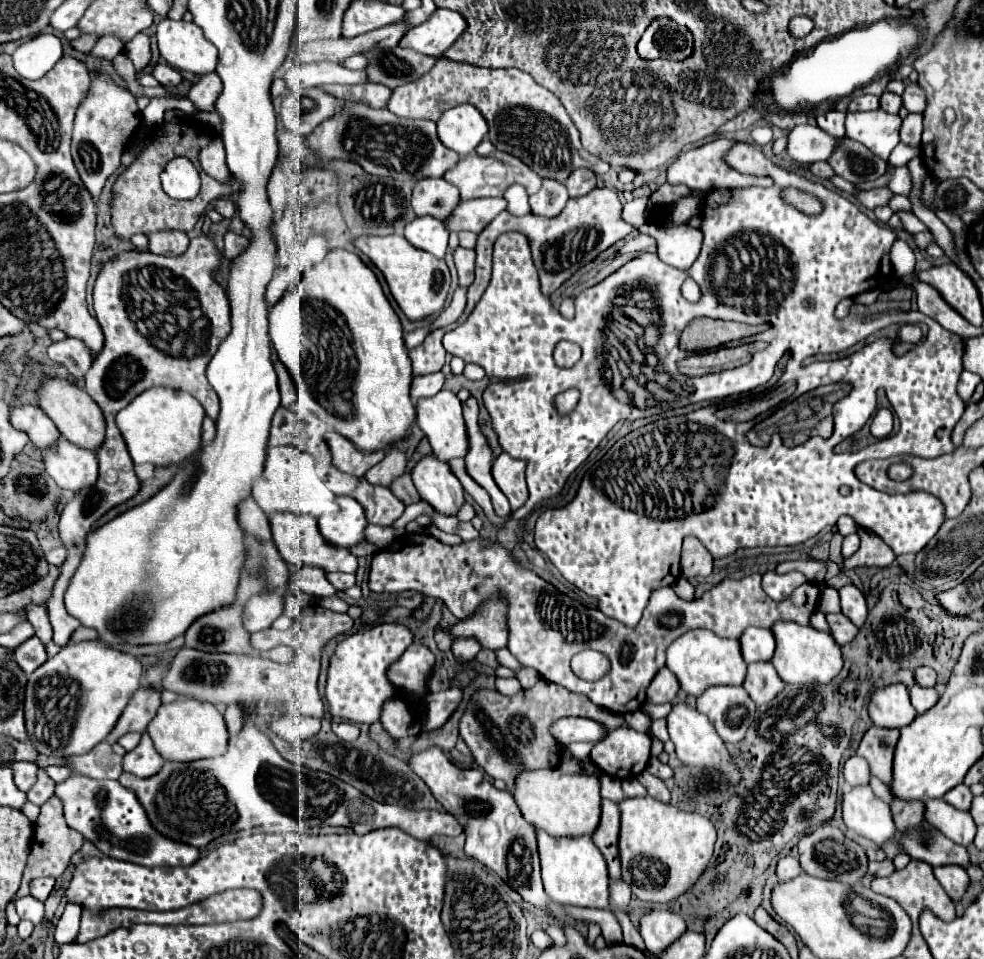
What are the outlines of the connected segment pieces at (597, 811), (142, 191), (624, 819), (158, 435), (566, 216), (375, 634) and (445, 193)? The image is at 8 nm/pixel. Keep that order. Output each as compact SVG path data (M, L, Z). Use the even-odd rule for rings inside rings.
M531 770L523 772L517 782L513 796L519 804L521 814L537 830L545 830L555 838L593 834L601 818L601 786L599 778L589 774L563 776L559 770Z
M187 116L181 122L163 122L161 126L153 128L151 134L147 136L145 146L135 156L135 160L115 180L113 190L111 190L111 218L117 230L117 236L129 240L129 236L137 232L149 234L155 230L173 230L173 228L189 232L197 224L199 216L205 212L207 204L213 198L221 198L221 196L239 192L239 182L235 176L231 176L231 180L225 184L225 182L215 182L215 178L211 178L202 170L199 164L199 150L203 150L203 146L209 146L215 136L203 130L199 122L189 122L189 120L195 120L195 118ZM175 156L187 156L200 174L201 192L193 200L173 200L161 188L159 176L165 164L173 160Z
M651 796L627 798L619 804L619 808L619 856L623 866L623 880L643 902L673 902L699 880L699 876L707 868L707 862L713 856L713 822L709 822L701 814L677 810Z
M155 386L139 394L129 406L125 406L117 414L117 426L127 442L129 454L135 464L153 464L153 466L175 466L181 464L185 458L189 458L193 452L201 448L201 422L205 418L205 410L199 404L197 398L193 398L189 392L183 390L173 390L173 388L163 388Z
M593 188L589 194L585 196L577 196L577 198L569 198L567 206L563 208L563 212L555 218L537 218L535 214L527 214L523 218L513 216L511 212L501 212L481 234L477 240L477 268L475 268L475 282L469 286L469 294L467 294L467 308L461 314L461 318L453 324L461 324L467 320L467 316L473 312L473 308L477 306L477 302L481 300L484 291L489 285L492 273L492 252L493 245L497 238L507 232L507 230L523 230L525 236L529 236L531 242L531 250L533 250L533 258L537 262L537 270L539 270L539 278L541 278L541 288L545 294L555 292L567 278L571 278L581 266L585 266L587 262L591 262L593 258L597 258L597 254L601 254L603 250L607 250L609 246L613 246L615 242L627 238L629 234L637 232L635 226L631 226L629 222L625 222L621 218L621 210L623 204L619 202L619 196L615 190L611 188Z
M377 624L357 630L341 640L329 660L325 698L331 716L343 716L357 724L373 724L381 720L383 706L401 698L401 690L387 678L387 670L397 662L407 646L413 644L413 632L403 624Z
M423 178L413 188L411 204L417 216L433 216L445 222L459 204L459 190L443 178Z

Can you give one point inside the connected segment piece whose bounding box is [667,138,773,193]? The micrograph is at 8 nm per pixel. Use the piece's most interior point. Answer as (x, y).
(705, 168)

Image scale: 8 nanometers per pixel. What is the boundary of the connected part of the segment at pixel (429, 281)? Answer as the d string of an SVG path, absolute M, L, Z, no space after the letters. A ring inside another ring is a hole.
M359 236L355 246L371 258L371 262L383 272L389 290L409 320L423 320L435 316L443 310L449 294L449 268L443 260L437 260L433 254L413 248L405 236Z

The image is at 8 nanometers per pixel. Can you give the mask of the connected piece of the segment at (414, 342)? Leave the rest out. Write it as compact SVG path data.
M423 326L423 328L417 328L417 330L413 330L413 332L409 332L409 334L405 334L405 344L407 344L407 348L415 348L415 346L419 346L427 336L429 336L429 326Z

